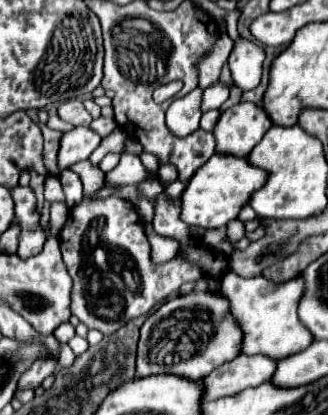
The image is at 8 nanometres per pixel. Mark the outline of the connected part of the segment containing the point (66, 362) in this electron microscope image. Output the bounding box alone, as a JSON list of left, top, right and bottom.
[58,344,76,367]

